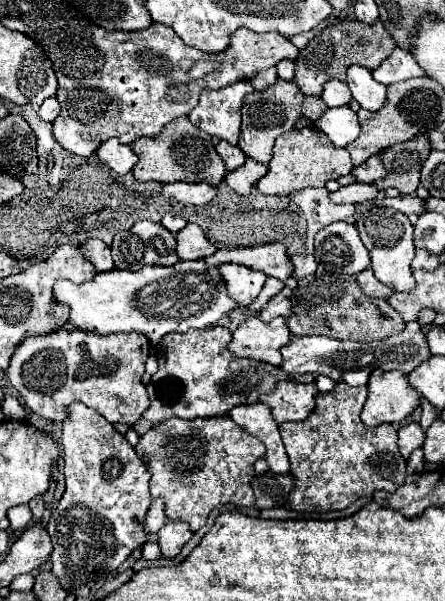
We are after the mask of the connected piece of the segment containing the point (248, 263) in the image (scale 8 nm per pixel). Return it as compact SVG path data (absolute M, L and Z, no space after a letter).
M265 243L245 249L219 249L215 255L205 257L205 263L239 263L245 267L261 269L265 275L281 281L289 281L293 275L293 263L287 255L287 247L281 243Z

